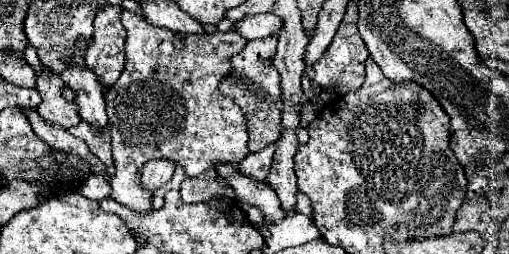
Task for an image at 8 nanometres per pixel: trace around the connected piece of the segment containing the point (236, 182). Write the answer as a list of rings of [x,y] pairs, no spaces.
[[[228,163],[216,165],[216,171],[230,183],[240,201],[260,209],[270,223],[280,223],[286,217],[280,207],[280,199],[276,199],[276,193],[270,187],[266,187],[268,181],[262,185],[258,179],[248,179],[246,175],[234,171],[234,165]]]

